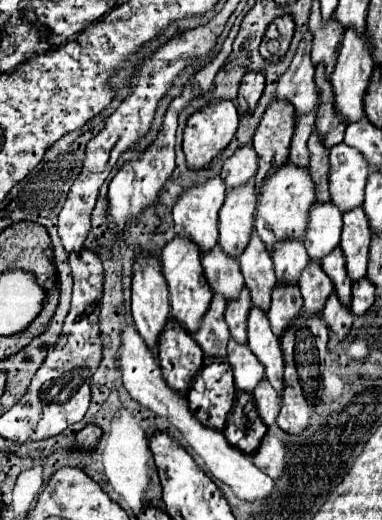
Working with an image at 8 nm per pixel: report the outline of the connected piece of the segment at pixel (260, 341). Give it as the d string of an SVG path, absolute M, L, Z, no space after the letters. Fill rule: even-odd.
M254 304L248 314L248 346L256 354L256 358L266 368L266 378L270 384L282 392L282 372L284 372L284 358L280 350L280 340L274 336L272 328L268 328L266 312L260 312Z

